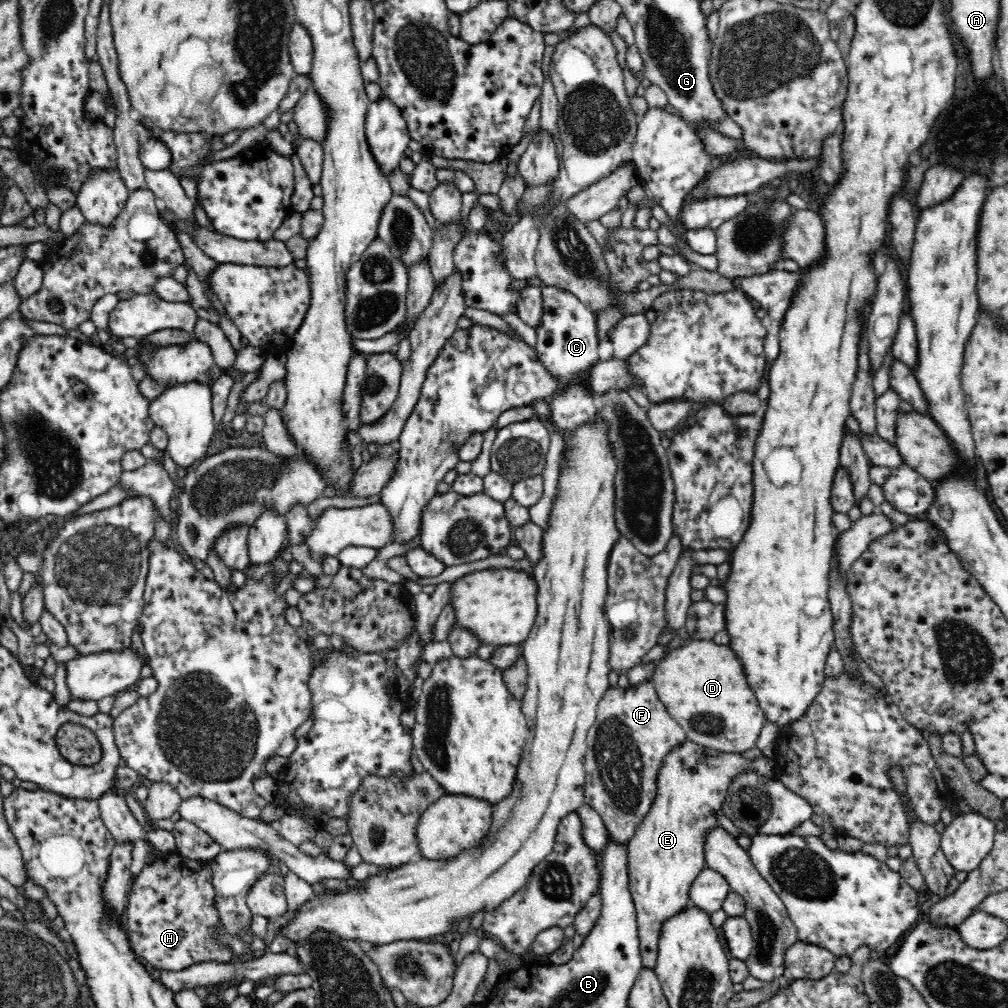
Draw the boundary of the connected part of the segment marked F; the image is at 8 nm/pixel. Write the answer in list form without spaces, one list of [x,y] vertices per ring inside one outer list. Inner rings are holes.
[[[651,680],[626,689],[609,687],[598,703],[596,722],[587,736],[584,802],[596,809],[616,843],[629,843],[634,836],[658,794],[658,774],[666,756],[688,740],[668,714]]]

